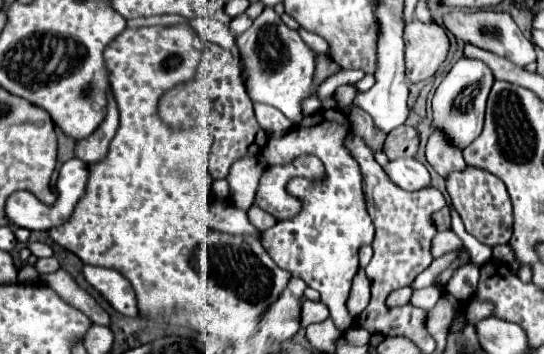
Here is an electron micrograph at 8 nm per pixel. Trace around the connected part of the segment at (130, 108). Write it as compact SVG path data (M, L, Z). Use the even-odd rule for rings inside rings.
M178 24L178 26L150 26L150 28L124 28L124 32L120 32L120 36L116 36L104 50L104 62L108 68L108 80L110 80L110 88L112 94L118 102L118 110L120 110L120 128L116 132L116 136L112 138L110 146L108 146L108 154L106 158L102 158L100 162L90 164L90 176L86 182L86 192L82 196L82 200L76 204L70 220L58 228L50 228L48 236L62 248L74 252L84 264L94 264L94 266L104 266L104 268L112 268L116 272L120 272L124 278L130 280L134 292L136 292L136 300L138 300L138 310L140 316L158 316L160 312L174 308L174 306L190 306L190 308L198 308L204 316L204 324L208 326L208 332L220 338L250 338L256 334L258 328L258 320L262 316L262 312L278 298L278 294L286 288L288 280L290 280L290 272L278 268L274 264L274 260L268 256L268 252L260 246L260 238L258 236L230 236L230 234L216 234L212 230L208 230L198 214L200 214L200 206L206 206L208 194L212 190L212 178L208 174L208 158L210 158L210 132L206 132L204 128L186 128L186 130L176 130L168 124L164 124L158 116L158 102L162 98L164 92L168 92L170 88L174 88L174 84L184 84L186 80L192 80L196 76L196 66L200 60L204 46L200 42L200 38L196 36L196 32L188 26L188 24Z

